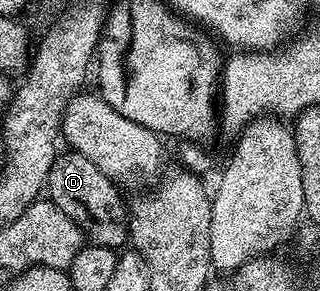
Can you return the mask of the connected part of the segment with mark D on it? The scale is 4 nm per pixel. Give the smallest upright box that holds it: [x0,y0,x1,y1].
[46,151,130,250]

